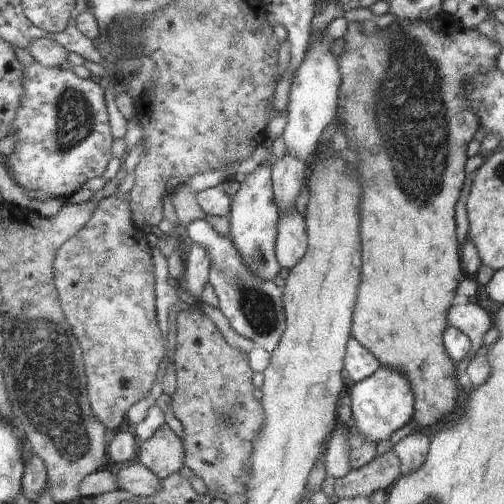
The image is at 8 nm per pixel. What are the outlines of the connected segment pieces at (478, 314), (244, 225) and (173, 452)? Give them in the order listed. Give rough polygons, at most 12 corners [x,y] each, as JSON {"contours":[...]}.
{"contours":[[[466,301],[451,306],[445,320],[468,336],[474,351],[483,345],[492,316]],[[274,154],[232,198],[230,237],[256,277],[272,281],[279,211]],[[168,424],[142,442],[137,460],[162,480],[187,465],[183,438]]]}

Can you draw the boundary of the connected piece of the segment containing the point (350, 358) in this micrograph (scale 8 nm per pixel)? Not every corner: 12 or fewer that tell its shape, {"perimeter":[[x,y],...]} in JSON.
{"perimeter":[[351,337],[343,366],[351,385],[369,378],[382,365]]}

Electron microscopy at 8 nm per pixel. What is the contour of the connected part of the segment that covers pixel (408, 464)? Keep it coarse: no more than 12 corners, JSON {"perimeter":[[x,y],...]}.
{"perimeter":[[416,429],[393,446],[401,475],[424,464],[430,432]]}

